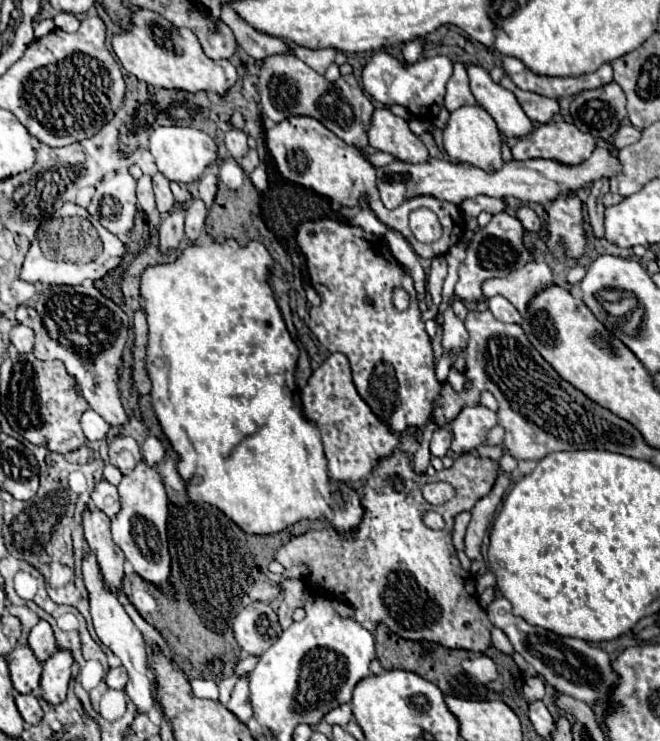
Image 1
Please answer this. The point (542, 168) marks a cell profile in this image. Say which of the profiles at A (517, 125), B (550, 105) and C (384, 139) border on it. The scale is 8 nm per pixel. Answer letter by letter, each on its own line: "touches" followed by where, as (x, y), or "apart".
A: apart
B: apart
C: touches (414, 162)

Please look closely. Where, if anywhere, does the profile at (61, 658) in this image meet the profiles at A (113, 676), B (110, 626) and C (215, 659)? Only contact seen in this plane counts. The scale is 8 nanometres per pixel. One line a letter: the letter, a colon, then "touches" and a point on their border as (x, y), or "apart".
A: apart
B: apart
C: apart

